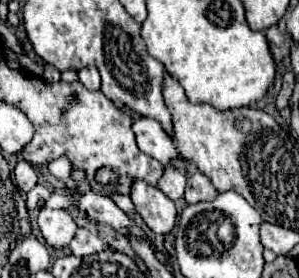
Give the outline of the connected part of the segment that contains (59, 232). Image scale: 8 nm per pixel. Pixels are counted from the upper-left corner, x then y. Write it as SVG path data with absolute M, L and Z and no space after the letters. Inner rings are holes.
M43 207L39 211L37 223L39 223L41 235L45 237L47 245L51 245L55 249L69 245L71 239L75 237L75 231L77 231L77 223L67 209L47 209L47 207Z

